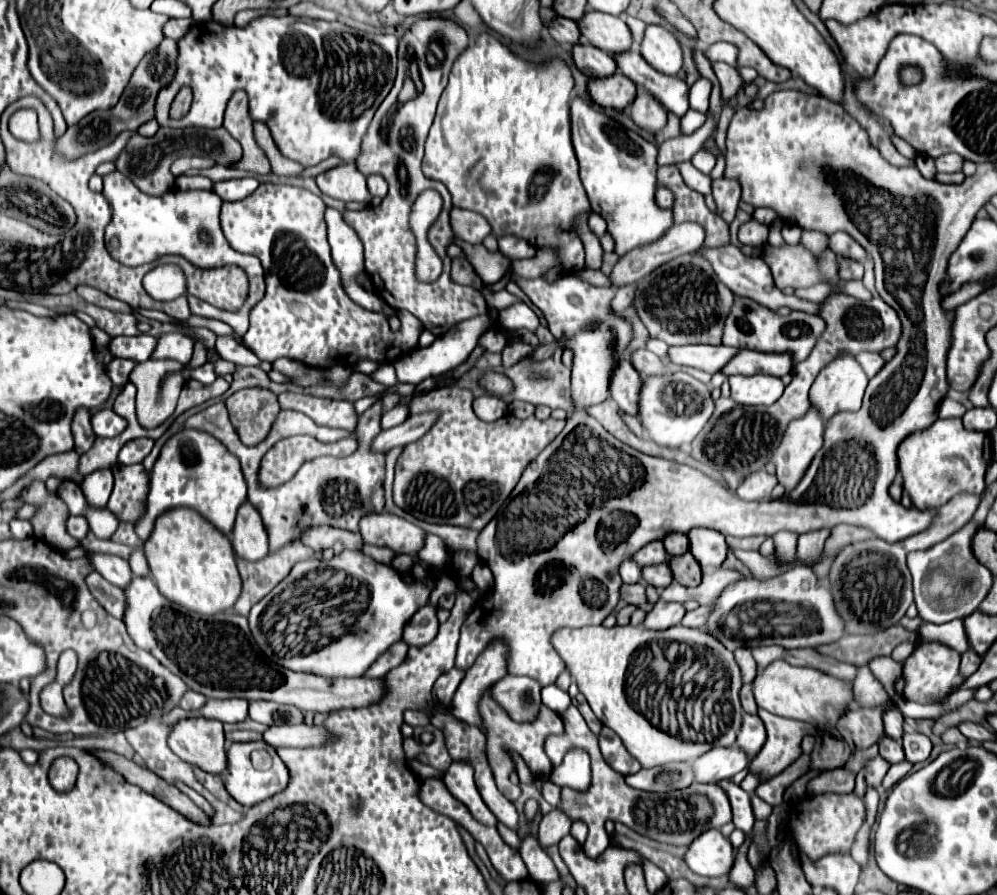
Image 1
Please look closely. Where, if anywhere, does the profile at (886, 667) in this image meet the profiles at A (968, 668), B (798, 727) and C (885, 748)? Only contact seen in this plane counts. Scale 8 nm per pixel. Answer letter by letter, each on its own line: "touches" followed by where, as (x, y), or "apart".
A: apart
B: apart
C: apart

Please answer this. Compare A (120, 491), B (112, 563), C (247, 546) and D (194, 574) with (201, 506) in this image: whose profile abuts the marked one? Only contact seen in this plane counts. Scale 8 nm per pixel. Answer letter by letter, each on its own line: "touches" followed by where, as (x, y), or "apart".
A: touches (146, 500)
B: apart
C: touches (235, 516)
D: touches (195, 512)

